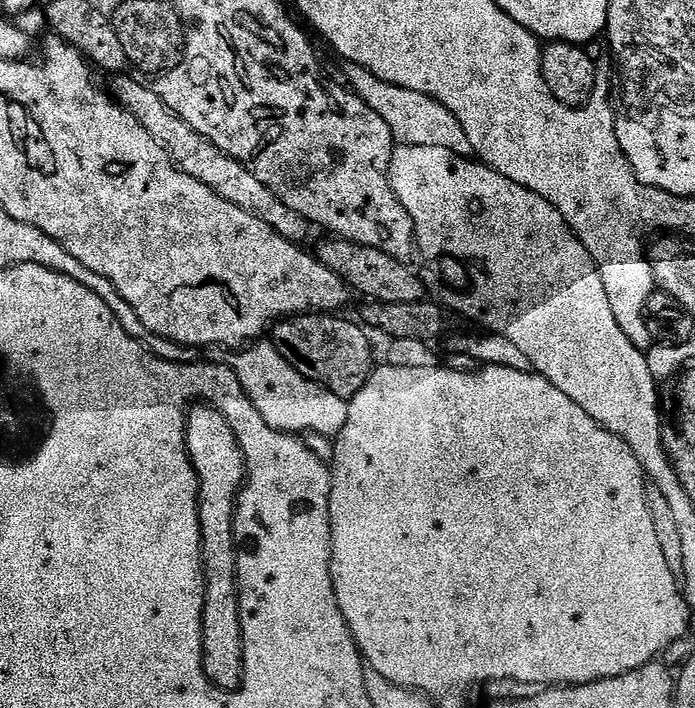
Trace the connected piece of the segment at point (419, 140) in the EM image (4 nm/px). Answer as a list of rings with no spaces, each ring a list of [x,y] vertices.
[[[348,64],[346,70],[351,91],[355,92],[358,98],[362,98],[362,102],[370,106],[370,110],[374,110],[374,114],[378,114],[378,118],[382,118],[386,126],[390,126],[390,134],[397,145],[442,146],[459,156],[473,155],[470,138],[466,138],[462,122],[458,122],[458,118],[454,118],[454,114],[450,114],[446,106],[426,94],[418,94],[418,90],[406,90],[402,86],[382,82],[359,64]]]

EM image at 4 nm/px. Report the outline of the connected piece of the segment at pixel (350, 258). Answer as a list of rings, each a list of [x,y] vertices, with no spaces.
[[[339,238],[324,239],[328,240],[314,248],[316,259],[326,266],[326,270],[334,270],[353,293],[361,292],[368,296],[364,298],[378,304],[419,304],[425,299],[423,282],[408,269],[405,261],[390,258],[390,254],[374,250],[374,246],[362,246]]]

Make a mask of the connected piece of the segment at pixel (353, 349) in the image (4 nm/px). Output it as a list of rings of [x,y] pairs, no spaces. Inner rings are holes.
[[[304,313],[277,321],[270,330],[270,342],[278,354],[282,354],[298,374],[302,374],[302,378],[310,378],[310,382],[334,394],[351,398],[366,386],[374,371],[369,333],[356,324],[343,320],[340,314]]]

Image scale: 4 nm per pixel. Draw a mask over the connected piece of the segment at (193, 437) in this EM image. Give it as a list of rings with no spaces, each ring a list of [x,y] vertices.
[[[205,404],[193,405],[185,417],[185,440],[192,465],[200,482],[199,526],[200,561],[204,567],[204,610],[202,618],[203,672],[209,676],[213,688],[232,691],[241,686],[244,669],[244,647],[242,646],[240,611],[238,610],[238,590],[236,589],[237,556],[234,542],[233,518],[236,512],[236,499],[243,487],[246,476],[244,455],[238,446],[229,423],[213,408]]]

